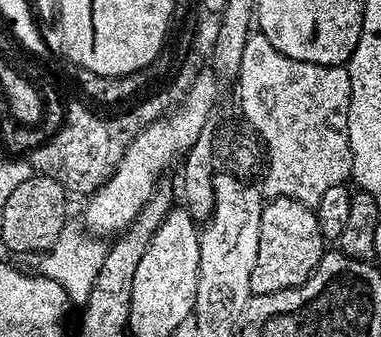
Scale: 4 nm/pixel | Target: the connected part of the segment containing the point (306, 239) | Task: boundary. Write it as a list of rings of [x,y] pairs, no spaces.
[[[285,196],[272,198],[263,205],[261,210],[261,230],[258,237],[258,256],[255,259],[254,270],[250,275],[251,295],[274,294],[278,290],[296,288],[305,284],[312,277],[312,272],[318,266],[326,251],[326,241],[318,230],[315,211],[309,205],[299,204]]]

